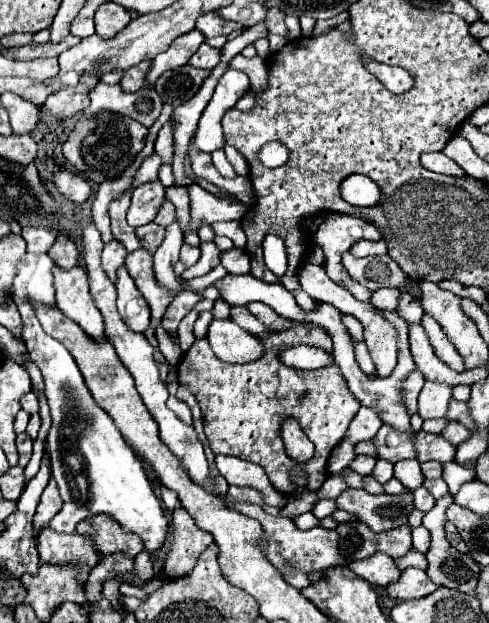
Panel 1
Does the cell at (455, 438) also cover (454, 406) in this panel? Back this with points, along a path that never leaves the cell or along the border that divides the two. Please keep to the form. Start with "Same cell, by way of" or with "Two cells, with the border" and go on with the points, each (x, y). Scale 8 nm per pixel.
Two cells, with the border (448, 420), (455, 420), (461, 422), (465, 427), (467, 427), (467, 429), (470, 430)

